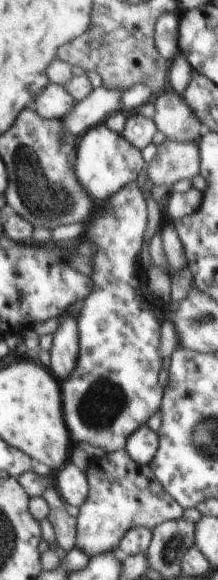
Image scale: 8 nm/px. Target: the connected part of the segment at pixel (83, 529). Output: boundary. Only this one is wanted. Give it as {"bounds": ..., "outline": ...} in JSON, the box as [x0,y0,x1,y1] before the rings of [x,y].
{"bounds":[76,450,184,558],"outline":[[[127,450],[110,452],[101,458],[90,459],[85,471],[89,492],[85,503],[79,507],[79,516],[76,518],[77,545],[89,558],[107,553],[116,552],[121,537],[133,527],[145,527],[153,529],[165,521],[184,518],[183,507],[167,494],[167,491],[158,483],[153,475],[150,465],[135,463],[127,453]]]}

